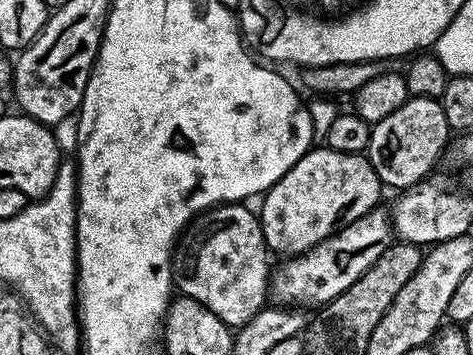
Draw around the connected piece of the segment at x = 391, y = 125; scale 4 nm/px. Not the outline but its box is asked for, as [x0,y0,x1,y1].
[366,97,450,189]

